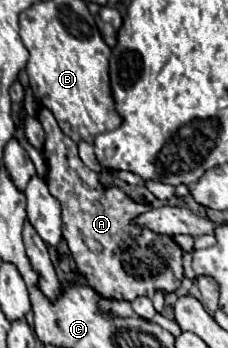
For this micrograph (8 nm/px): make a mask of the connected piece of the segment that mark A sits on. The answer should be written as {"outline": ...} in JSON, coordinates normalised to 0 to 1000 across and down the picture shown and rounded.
{"outline":[[[175,310],[167,345],[202,379],[202,529],[219,540],[219,557],[272,592],[272,678],[298,695],[307,730],[342,776],[377,793],[386,816],[456,856],[561,868],[579,868],[596,851],[667,856],[684,828],[763,839],[807,793],[798,718],[746,678],[711,678],[623,649],[570,644],[579,626],[658,603],[667,592],[588,580],[518,534],[456,540],[439,529],[439,506],[360,471],[333,408],[263,374],[246,339],[211,310]]]}

